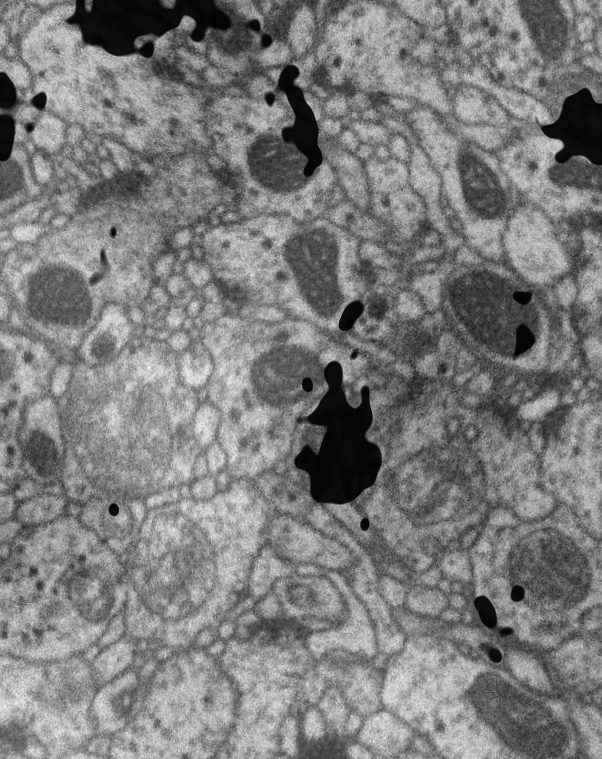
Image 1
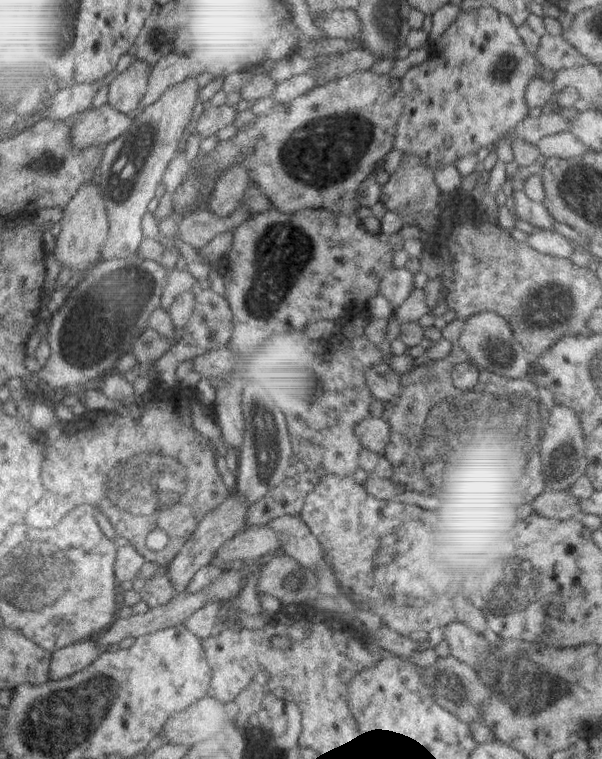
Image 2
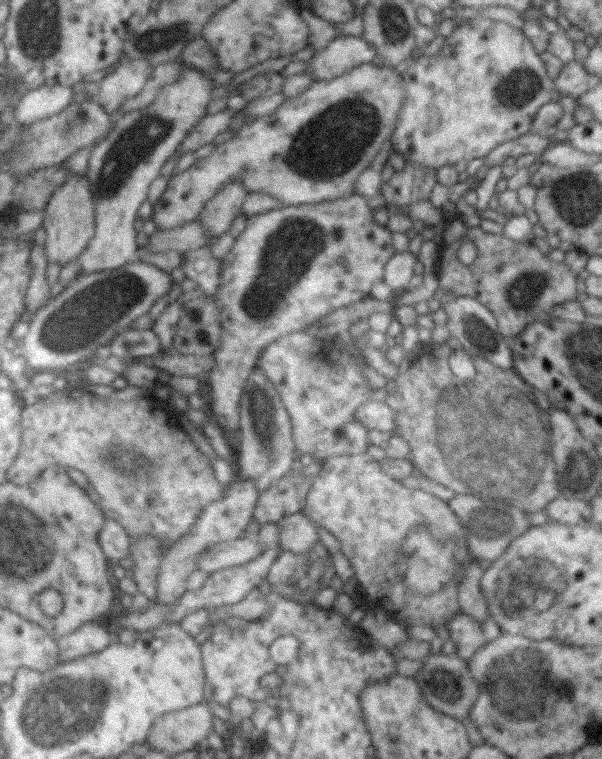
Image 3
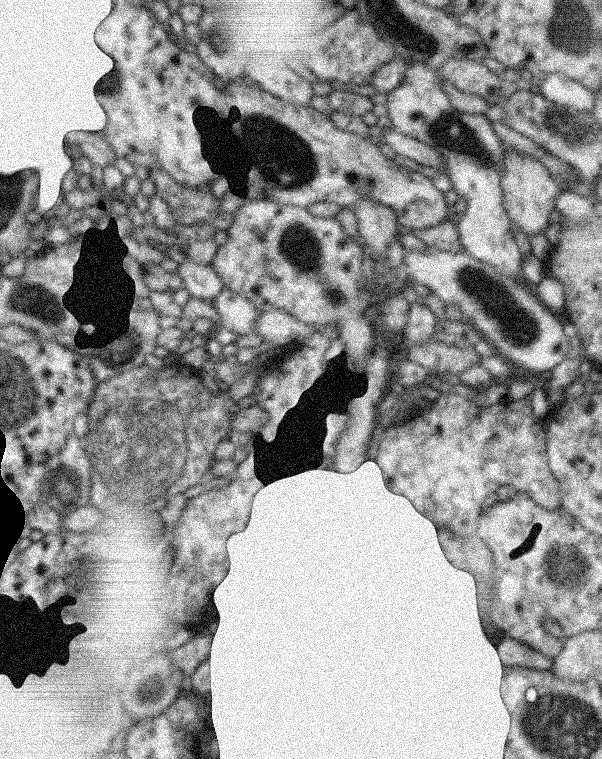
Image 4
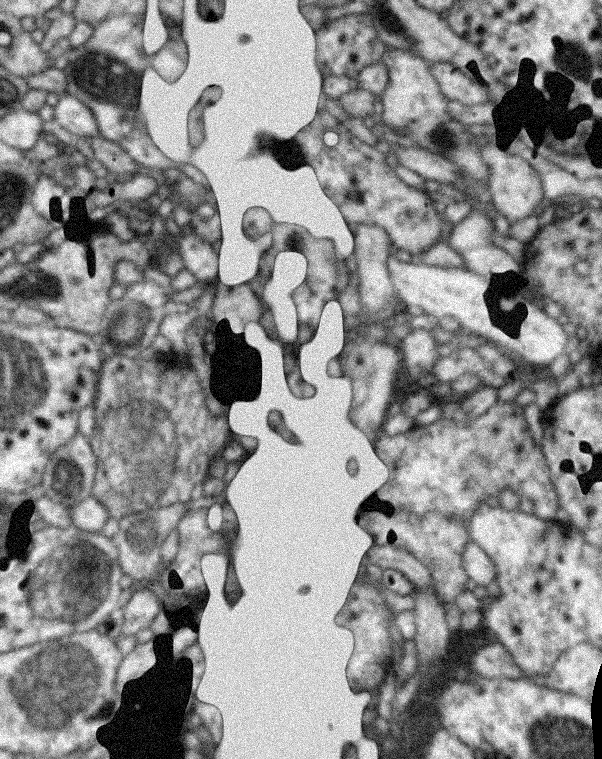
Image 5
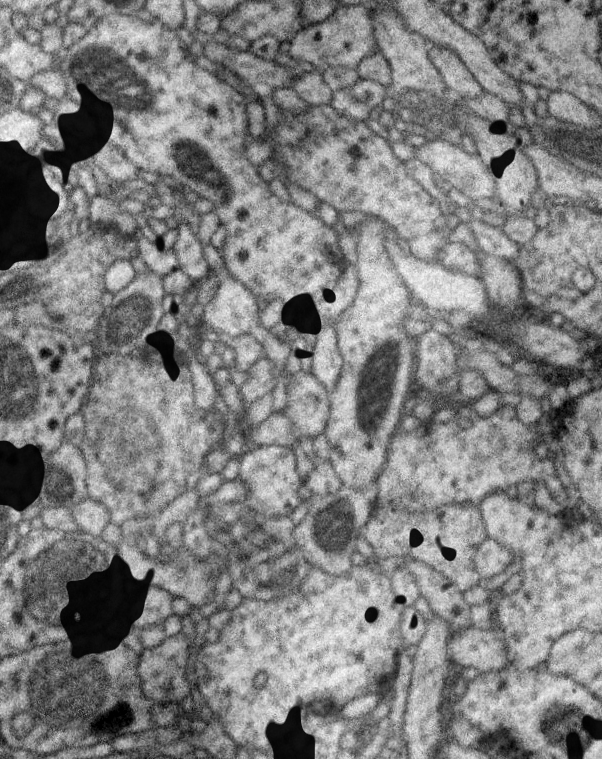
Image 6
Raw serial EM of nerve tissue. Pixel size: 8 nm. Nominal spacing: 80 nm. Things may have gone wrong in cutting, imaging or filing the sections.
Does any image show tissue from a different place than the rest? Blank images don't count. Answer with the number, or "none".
none

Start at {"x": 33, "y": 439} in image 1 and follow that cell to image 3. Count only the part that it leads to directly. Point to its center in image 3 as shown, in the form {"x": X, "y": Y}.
{"x": 579, "y": 468}

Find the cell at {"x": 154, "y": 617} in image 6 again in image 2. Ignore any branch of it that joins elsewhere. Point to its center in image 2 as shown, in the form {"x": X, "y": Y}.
{"x": 471, "y": 650}

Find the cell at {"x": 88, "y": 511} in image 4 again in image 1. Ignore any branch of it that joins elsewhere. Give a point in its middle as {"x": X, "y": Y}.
{"x": 45, "y": 508}

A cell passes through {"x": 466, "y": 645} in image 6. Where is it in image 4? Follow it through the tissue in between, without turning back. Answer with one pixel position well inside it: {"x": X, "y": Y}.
{"x": 509, "y": 652}

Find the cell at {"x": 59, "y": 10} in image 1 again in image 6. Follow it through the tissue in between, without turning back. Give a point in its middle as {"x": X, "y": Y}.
{"x": 169, "y": 117}

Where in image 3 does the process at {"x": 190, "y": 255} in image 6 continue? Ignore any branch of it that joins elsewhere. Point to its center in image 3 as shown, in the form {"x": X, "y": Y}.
{"x": 398, "y": 270}

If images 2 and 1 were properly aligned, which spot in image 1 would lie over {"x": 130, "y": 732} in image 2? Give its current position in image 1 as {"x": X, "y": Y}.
{"x": 462, "y": 742}

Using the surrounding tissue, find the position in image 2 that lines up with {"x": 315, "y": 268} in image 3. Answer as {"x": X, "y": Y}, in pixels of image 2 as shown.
{"x": 308, "y": 274}

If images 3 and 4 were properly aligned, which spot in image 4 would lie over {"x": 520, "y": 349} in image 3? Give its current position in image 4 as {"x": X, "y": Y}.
{"x": 75, "y": 370}

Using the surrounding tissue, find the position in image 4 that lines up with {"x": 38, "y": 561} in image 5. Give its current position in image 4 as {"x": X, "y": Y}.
{"x": 43, "y": 569}

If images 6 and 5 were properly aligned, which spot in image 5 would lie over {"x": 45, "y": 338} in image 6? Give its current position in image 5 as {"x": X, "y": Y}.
{"x": 52, "y": 338}

